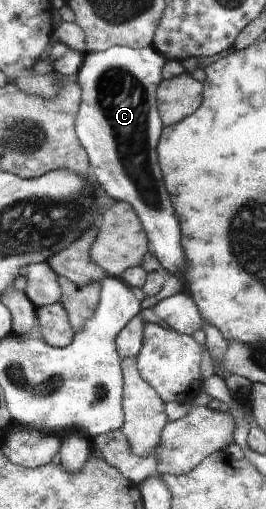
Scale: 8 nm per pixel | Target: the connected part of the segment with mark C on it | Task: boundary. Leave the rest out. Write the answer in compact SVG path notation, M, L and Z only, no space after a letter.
M114 45L105 51L84 54L77 81L81 85L80 114L77 116L76 133L88 153L94 176L106 194L116 201L131 204L149 236L150 250L156 254L162 266L179 280L185 274L185 259L180 236L180 221L176 206L165 187L164 174L157 159L157 144L161 140L164 125L161 121L157 92L164 80L165 58L152 45L133 49Z

